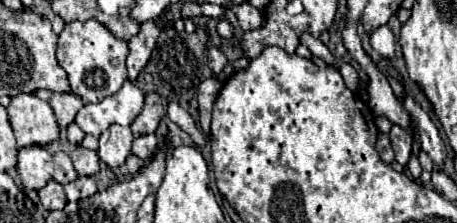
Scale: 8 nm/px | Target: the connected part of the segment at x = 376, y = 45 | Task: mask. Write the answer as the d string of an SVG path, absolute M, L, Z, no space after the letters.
M379 26L369 34L369 42L373 50L377 50L385 58L393 58L395 54L395 38L387 26Z

